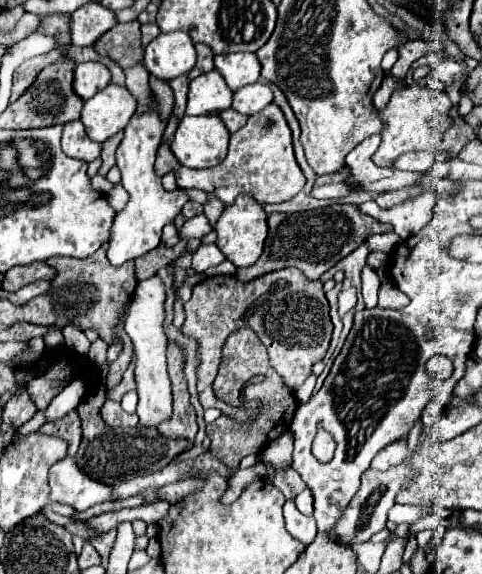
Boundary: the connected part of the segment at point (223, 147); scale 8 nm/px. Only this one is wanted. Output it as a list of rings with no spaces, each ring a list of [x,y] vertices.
[[[184,116],[170,150],[182,166],[212,168],[228,154],[230,132],[218,116]]]

